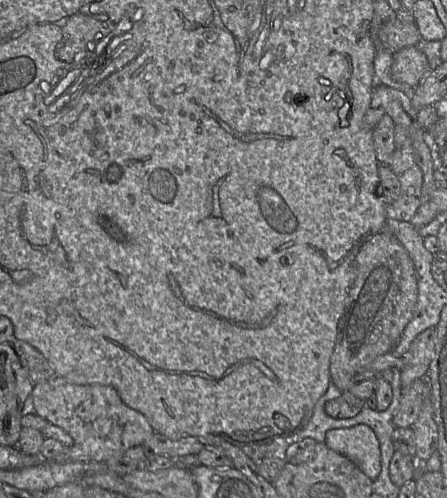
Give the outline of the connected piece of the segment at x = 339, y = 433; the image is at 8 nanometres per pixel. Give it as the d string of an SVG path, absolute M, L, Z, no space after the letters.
M368 425L330 429L326 432L324 443L348 457L372 481L378 478L381 472L380 445L375 432Z

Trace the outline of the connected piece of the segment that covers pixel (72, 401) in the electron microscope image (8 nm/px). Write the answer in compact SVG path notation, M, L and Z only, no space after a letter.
M56 375L44 382L38 383L31 392L34 413L48 423L60 427L68 433L74 443L67 448L66 462L102 462L119 456L135 446L142 445L155 432L147 419L138 411L129 408L120 399L118 393L110 386L77 385Z

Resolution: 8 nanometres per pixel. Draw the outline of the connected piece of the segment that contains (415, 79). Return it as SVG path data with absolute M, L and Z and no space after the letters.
M411 46L394 55L390 73L396 83L415 89L431 70L421 47Z

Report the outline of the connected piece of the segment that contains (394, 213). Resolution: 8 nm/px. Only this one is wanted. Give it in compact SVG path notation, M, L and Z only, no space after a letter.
M414 165L399 176L399 181L401 194L396 202L387 206L387 218L411 222L422 203L423 173L417 165Z

